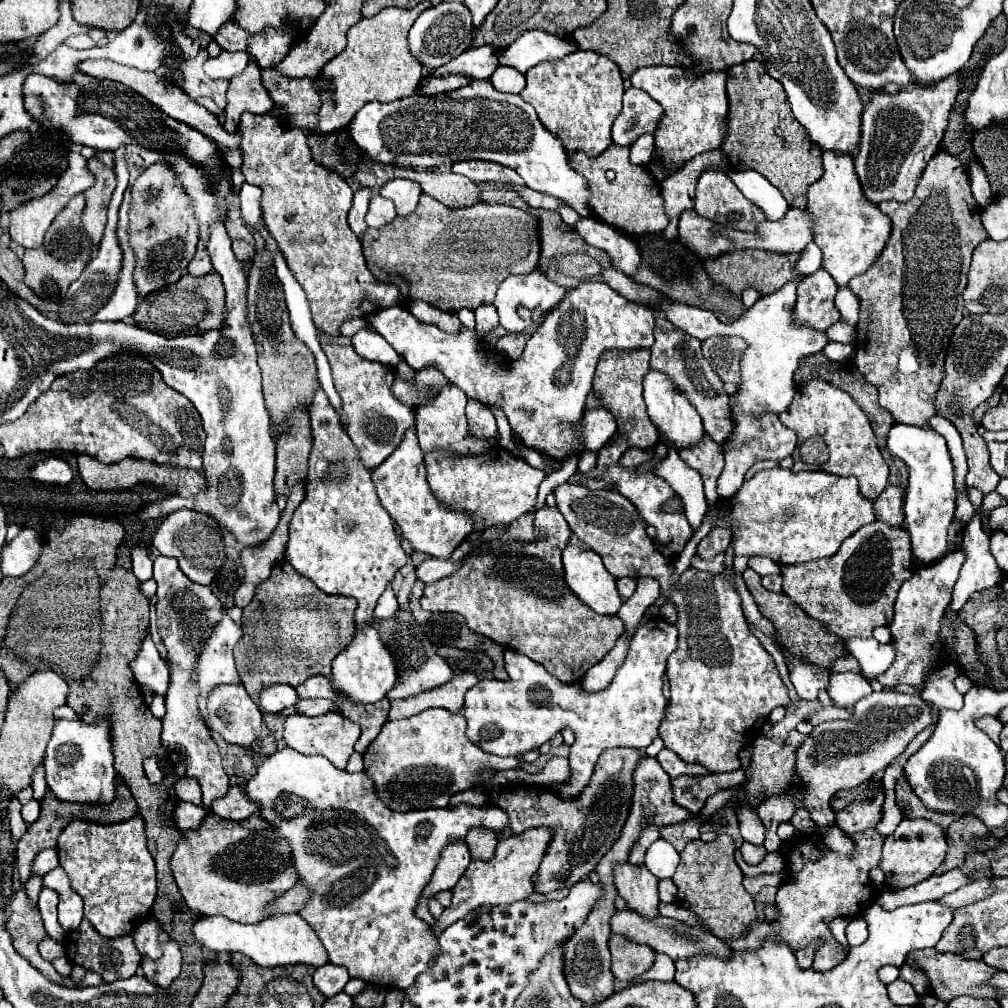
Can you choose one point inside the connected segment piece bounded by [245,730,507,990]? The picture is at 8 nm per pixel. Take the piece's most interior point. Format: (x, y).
(365, 866)

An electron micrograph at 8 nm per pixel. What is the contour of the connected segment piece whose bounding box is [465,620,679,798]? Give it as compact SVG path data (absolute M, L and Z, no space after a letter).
M649 620L643 624L635 632L635 640L629 644L625 662L617 670L611 684L601 692L587 692L579 682L563 684L549 674L543 664L513 650L505 650L505 670L509 672L509 680L503 682L483 678L465 694L467 736L473 744L489 754L521 756L527 750L537 750L565 726L569 726L575 735L575 744L569 754L573 780L569 780L569 784L553 784L553 788L559 792L559 796L571 798L571 792L579 794L579 790L587 786L593 766L603 750L615 746L645 750L659 736L659 726L669 706L661 692L665 662L669 654L677 650L677 638L677 628L665 620Z

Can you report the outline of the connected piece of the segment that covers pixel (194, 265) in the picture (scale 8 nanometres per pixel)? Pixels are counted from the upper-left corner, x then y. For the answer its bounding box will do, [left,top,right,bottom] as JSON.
[189,250,213,276]

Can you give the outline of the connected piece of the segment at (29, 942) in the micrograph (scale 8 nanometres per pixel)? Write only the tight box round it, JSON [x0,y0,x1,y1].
[7,888,69,984]

